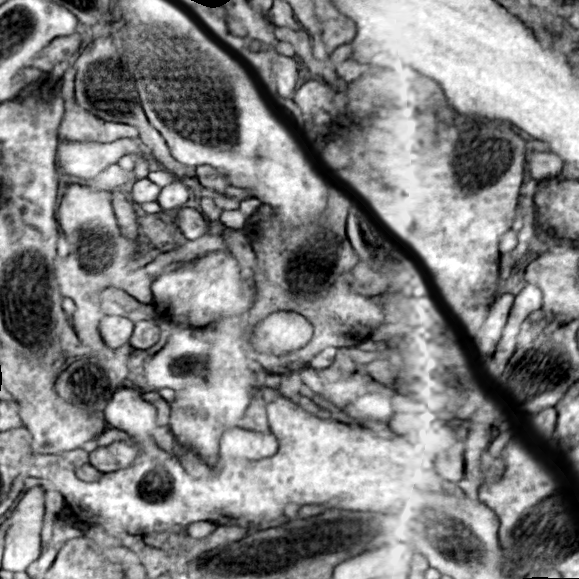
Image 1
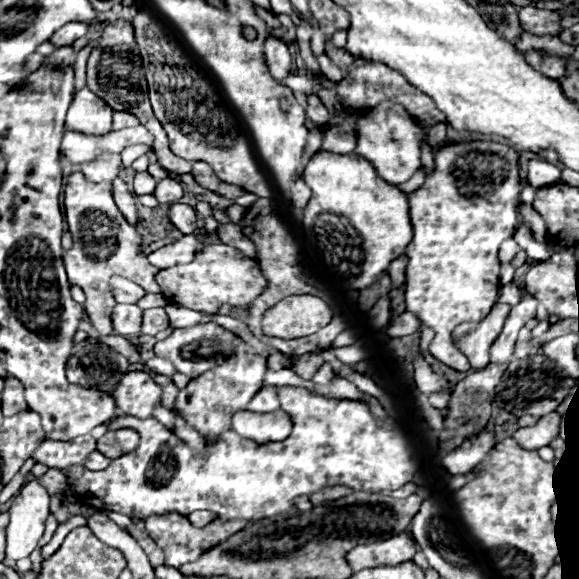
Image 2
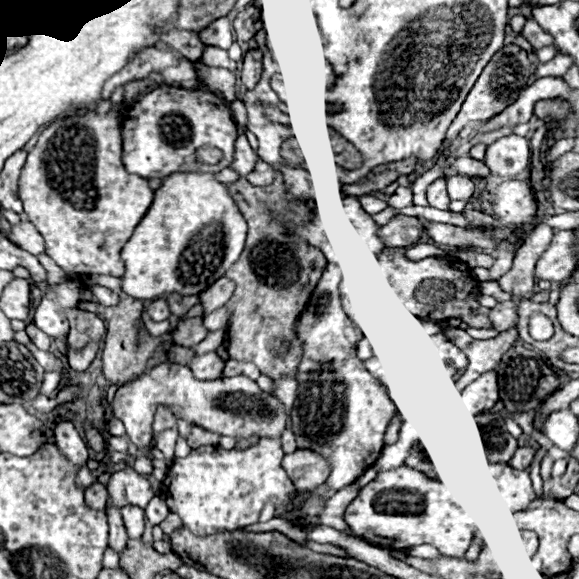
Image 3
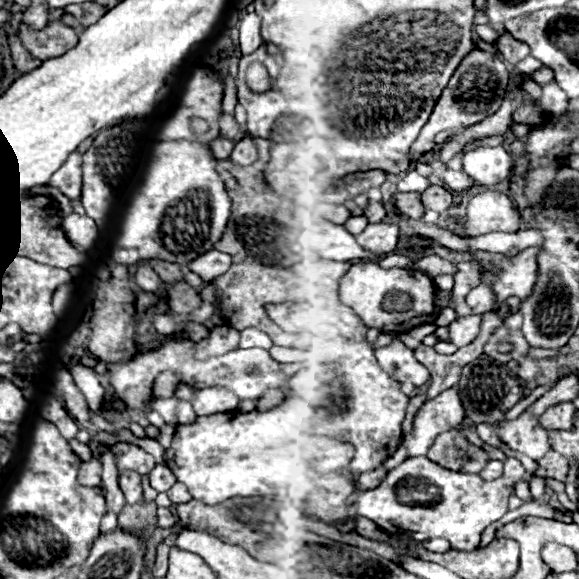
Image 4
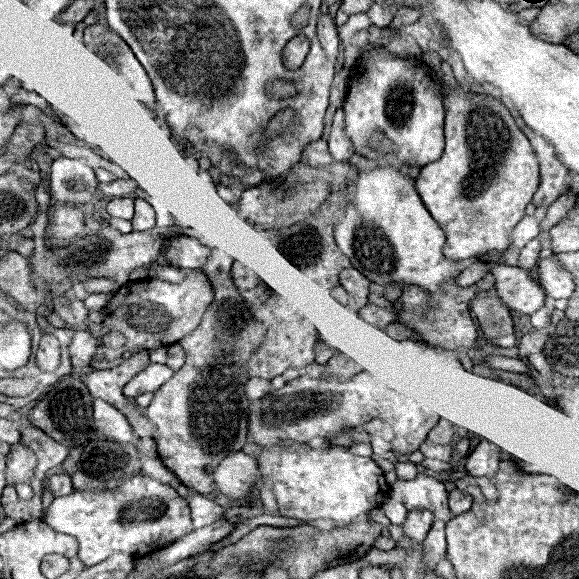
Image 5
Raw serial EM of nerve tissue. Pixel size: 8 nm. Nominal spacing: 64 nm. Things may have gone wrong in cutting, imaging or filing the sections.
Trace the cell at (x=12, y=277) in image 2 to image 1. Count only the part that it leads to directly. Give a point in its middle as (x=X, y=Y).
(x=5, y=259)

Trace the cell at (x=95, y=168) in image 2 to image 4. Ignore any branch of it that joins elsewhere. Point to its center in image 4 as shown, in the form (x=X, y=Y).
(x=456, y=181)

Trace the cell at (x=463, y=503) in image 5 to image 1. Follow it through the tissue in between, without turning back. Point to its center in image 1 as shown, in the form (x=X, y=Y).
(x=494, y=466)

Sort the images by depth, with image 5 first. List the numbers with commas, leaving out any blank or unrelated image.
5, 3, 4, 1, 2

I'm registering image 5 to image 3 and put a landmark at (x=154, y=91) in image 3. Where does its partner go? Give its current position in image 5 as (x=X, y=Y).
(x=416, y=66)

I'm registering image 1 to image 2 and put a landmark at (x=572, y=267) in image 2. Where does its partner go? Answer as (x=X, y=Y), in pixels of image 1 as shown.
(x=571, y=259)

